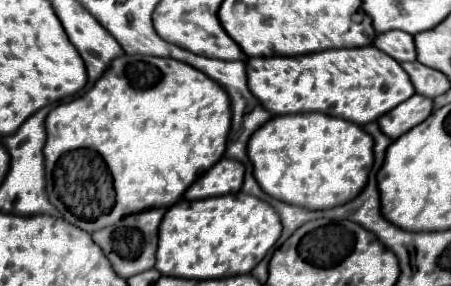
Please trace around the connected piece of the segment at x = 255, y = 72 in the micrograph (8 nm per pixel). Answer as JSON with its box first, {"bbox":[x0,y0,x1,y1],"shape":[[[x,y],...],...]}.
{"bbox":[246,45,414,125],"shape":[[[374,45],[296,57],[250,57],[246,73],[250,91],[272,115],[322,111],[356,125],[366,125],[414,95],[408,73],[398,61],[374,49]]]}

